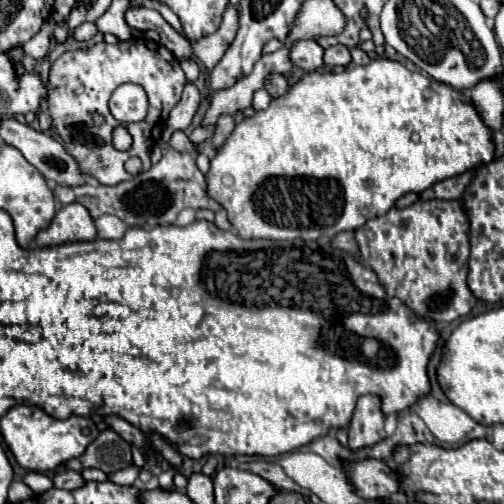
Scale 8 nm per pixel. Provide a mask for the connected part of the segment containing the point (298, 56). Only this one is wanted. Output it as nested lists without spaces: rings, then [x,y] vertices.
[[[298,40],[290,50],[294,66],[304,72],[316,72],[324,66],[324,48],[316,40]]]

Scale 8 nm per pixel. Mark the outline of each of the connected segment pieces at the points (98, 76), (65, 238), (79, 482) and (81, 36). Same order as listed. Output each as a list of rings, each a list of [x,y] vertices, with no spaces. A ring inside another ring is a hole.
[[[144,36],[130,38],[118,44],[98,42],[92,48],[64,52],[50,70],[48,86],[56,86],[48,94],[48,106],[52,116],[52,126],[48,134],[54,140],[64,144],[66,152],[80,164],[80,172],[88,172],[90,178],[98,180],[104,186],[116,186],[132,176],[124,170],[124,162],[130,156],[142,158],[144,170],[152,166],[150,150],[154,142],[160,138],[164,130],[164,122],[168,120],[170,110],[180,102],[186,78],[180,68],[180,60],[168,52],[162,44],[148,40]],[[134,82],[144,88],[148,94],[150,106],[148,116],[138,124],[128,124],[126,130],[132,136],[132,148],[120,152],[112,146],[112,132],[120,124],[108,110],[108,100],[118,84]]]
[[[68,204],[62,206],[56,216],[52,218],[50,226],[36,234],[38,246],[56,246],[64,242],[78,242],[78,240],[94,240],[96,228],[90,212],[82,204]]]
[[[60,470],[52,480],[54,480],[56,488],[64,488],[64,490],[76,490],[86,484],[82,474],[74,472],[74,470]]]
[[[84,22],[84,24],[80,24],[78,28],[74,28],[72,38],[78,40],[78,42],[86,42],[86,40],[90,40],[96,32],[98,32],[98,30],[96,30],[96,24],[92,24],[92,22]]]

